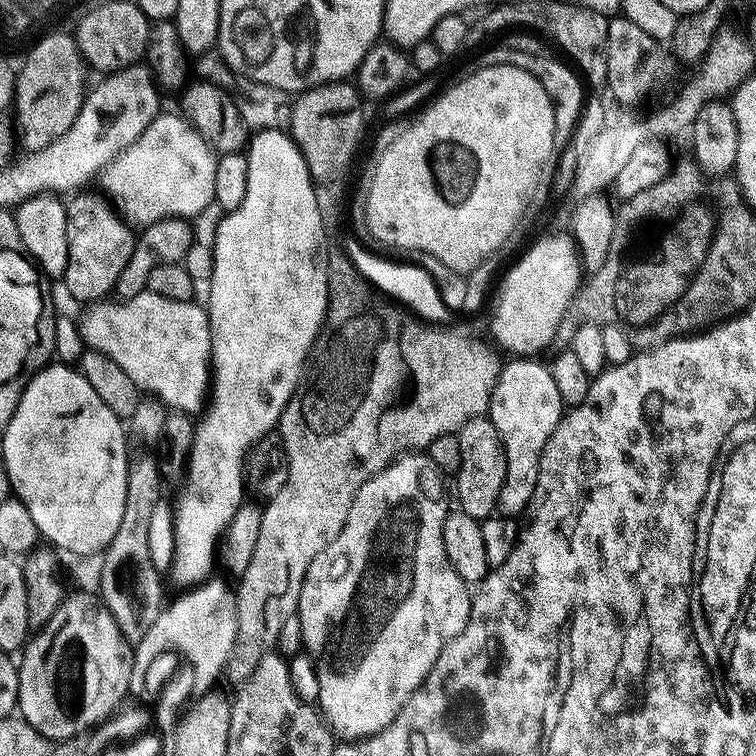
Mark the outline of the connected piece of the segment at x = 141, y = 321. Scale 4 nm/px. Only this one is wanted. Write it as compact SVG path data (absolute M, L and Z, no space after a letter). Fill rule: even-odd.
M147 290L129 300L108 303L89 307L92 309L84 316L83 343L110 354L141 393L157 396L177 412L199 413L206 404L203 372L210 368L210 348L207 343L192 344L192 340L202 339L204 332L187 328L187 324L207 325L207 311L192 300L174 301Z

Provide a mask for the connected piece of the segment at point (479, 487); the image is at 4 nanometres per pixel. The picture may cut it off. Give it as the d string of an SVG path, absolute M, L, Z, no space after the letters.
M487 416L472 418L463 424L457 435L461 462L455 473L457 507L471 517L479 520L493 515L500 501L502 482L505 480L505 454L494 424Z

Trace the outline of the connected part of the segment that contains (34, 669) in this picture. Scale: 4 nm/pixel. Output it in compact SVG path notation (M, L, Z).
M75 595L65 599L54 618L50 618L46 627L35 635L36 638L34 636L27 641L22 652L24 657L19 657L18 660L19 715L31 728L37 728L40 735L47 736L49 740L68 740L95 729L120 708L120 699L129 695L128 683L132 661L114 618L103 603L97 602L91 595Z

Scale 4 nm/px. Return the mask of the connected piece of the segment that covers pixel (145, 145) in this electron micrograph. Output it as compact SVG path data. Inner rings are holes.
M175 115L156 116L133 144L126 146L98 173L98 181L112 199L111 207L129 225L140 230L163 220L195 218L216 199L214 170L217 153L183 115Z

